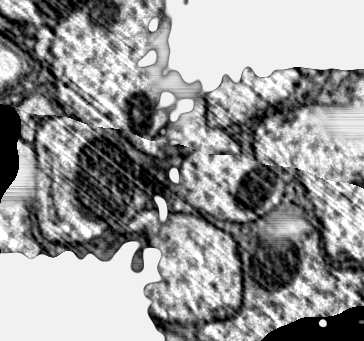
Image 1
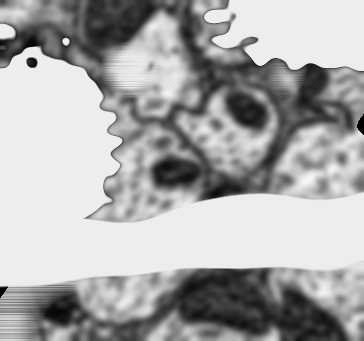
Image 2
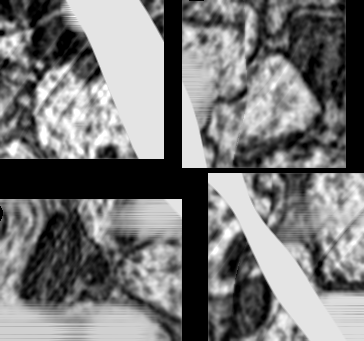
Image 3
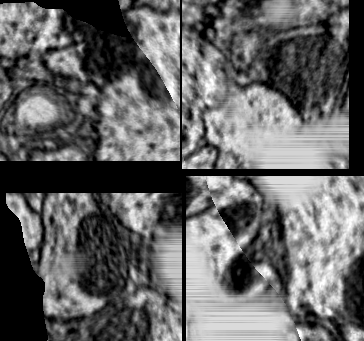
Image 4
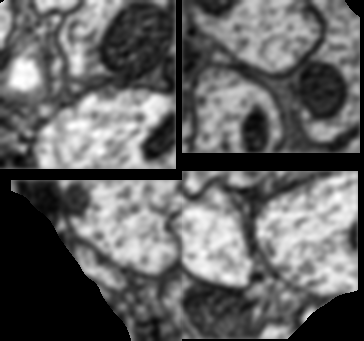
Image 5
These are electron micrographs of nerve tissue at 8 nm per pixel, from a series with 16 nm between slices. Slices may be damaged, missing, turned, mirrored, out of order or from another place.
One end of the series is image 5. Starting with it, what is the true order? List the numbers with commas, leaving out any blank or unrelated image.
5, 3, 2, 4, 1

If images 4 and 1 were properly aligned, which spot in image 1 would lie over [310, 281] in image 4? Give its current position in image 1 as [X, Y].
[343, 229]

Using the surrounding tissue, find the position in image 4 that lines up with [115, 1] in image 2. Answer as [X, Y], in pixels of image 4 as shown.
[312, 64]

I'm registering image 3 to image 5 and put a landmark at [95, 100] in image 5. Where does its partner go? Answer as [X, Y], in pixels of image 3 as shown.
[47, 142]

